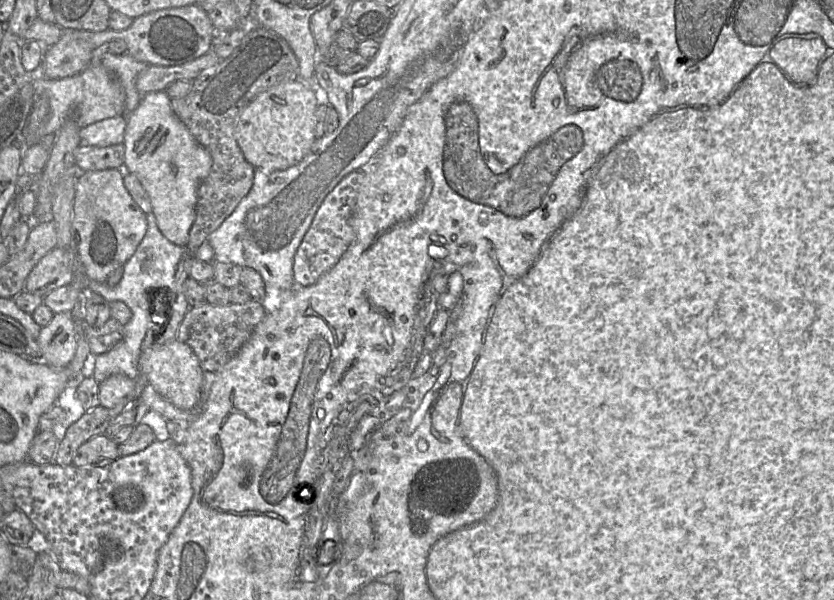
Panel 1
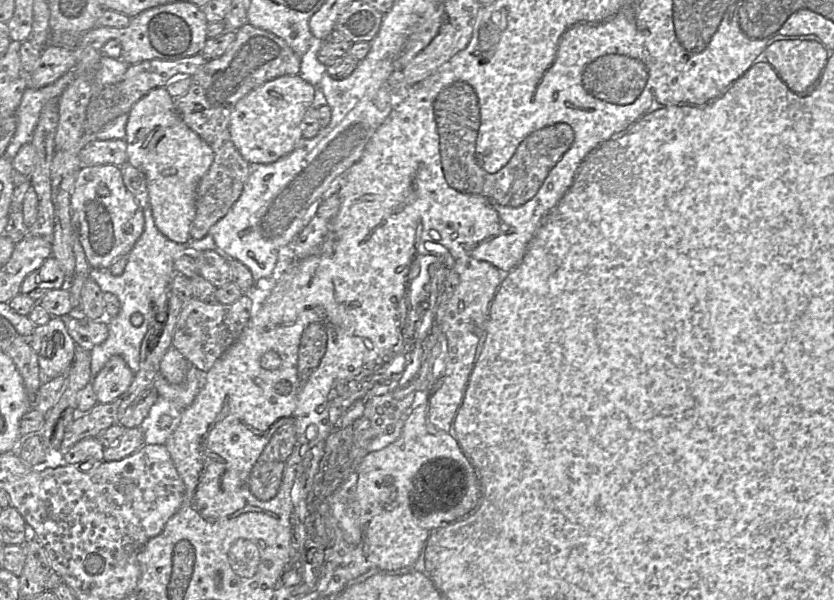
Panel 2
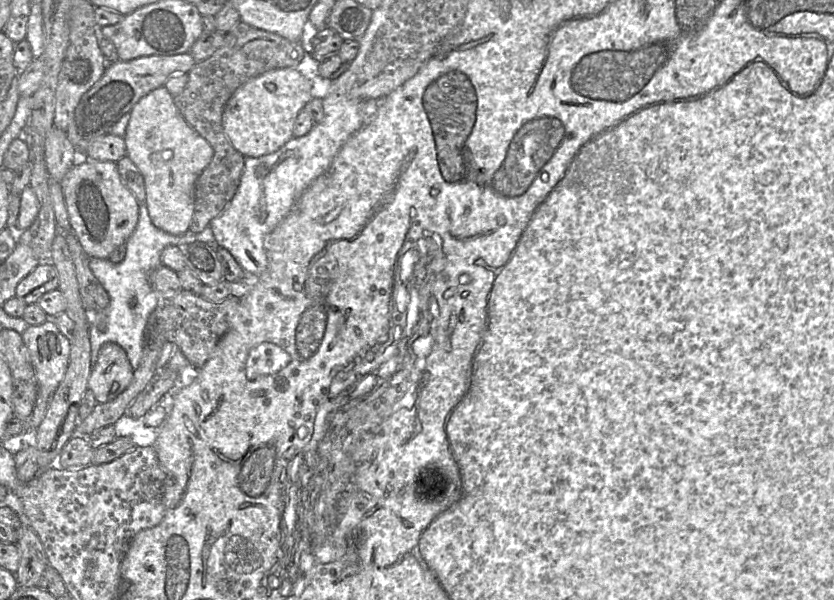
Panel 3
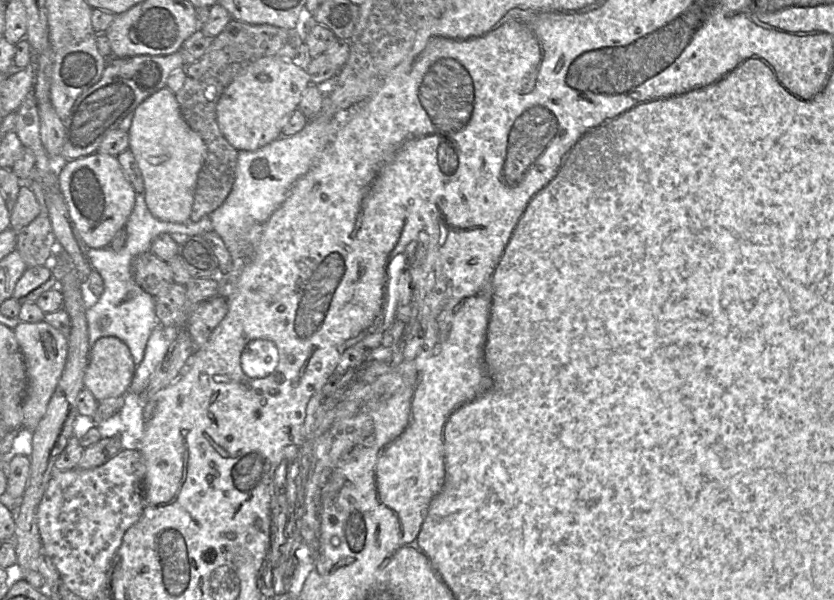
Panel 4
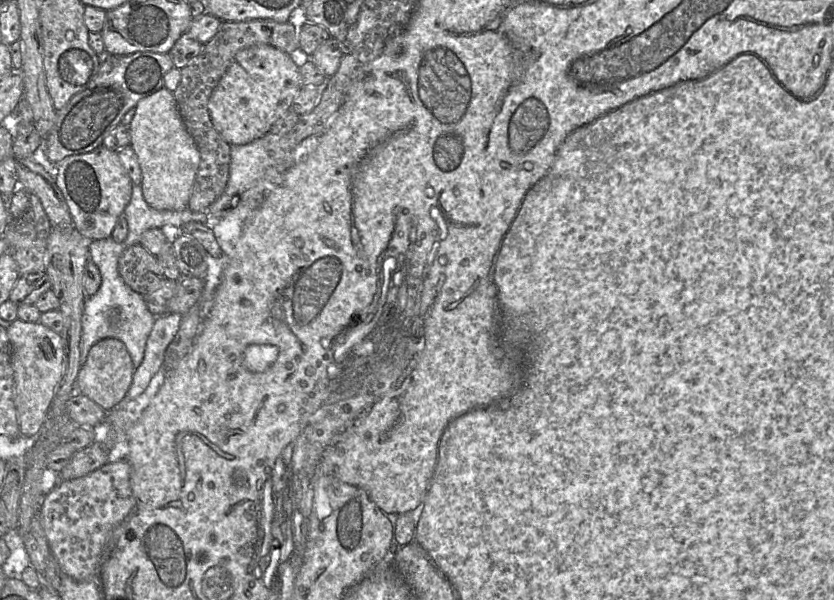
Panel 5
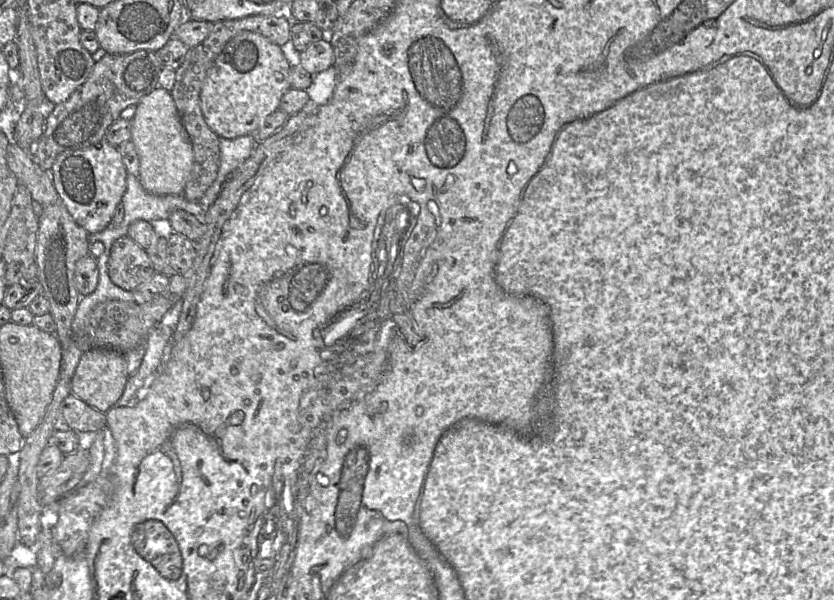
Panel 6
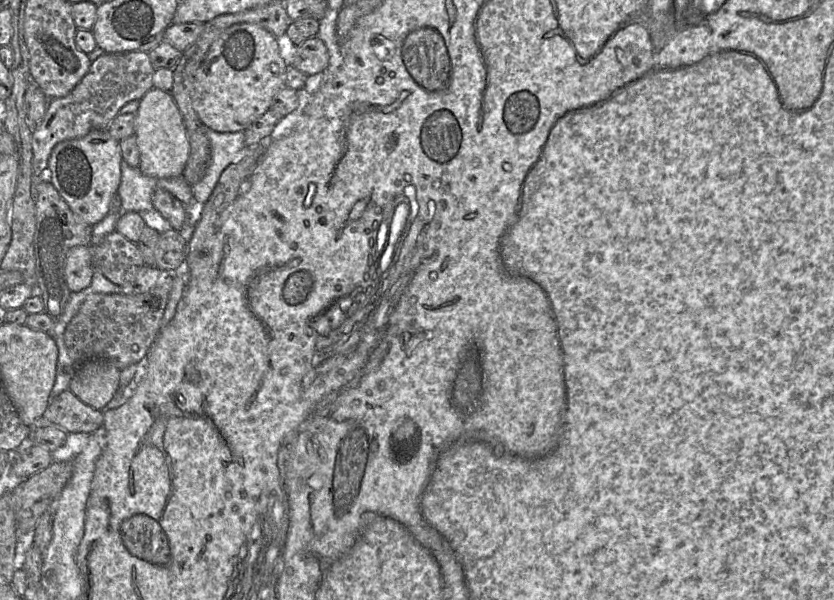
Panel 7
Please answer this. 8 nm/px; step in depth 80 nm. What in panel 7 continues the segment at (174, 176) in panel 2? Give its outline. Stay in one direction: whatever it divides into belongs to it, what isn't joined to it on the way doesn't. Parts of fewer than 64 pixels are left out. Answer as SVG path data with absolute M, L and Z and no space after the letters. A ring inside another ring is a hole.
M152 88L140 100L134 135L140 152L139 169L151 178L181 177L189 157L190 144L179 108L171 93Z

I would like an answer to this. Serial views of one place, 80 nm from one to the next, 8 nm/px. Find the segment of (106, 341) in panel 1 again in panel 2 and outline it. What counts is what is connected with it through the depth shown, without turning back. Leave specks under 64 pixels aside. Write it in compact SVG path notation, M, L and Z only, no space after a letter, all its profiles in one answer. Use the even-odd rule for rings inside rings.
M71 315L61 317L68 334L76 343L76 347L82 347L91 351L96 345L101 344L108 337L107 319L90 320L75 318Z

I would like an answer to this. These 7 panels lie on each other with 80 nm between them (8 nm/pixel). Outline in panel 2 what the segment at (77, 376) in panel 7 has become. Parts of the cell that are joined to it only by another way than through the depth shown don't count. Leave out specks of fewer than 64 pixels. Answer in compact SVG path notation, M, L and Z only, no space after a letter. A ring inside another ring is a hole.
M112 356L91 381L98 402L114 401L128 389L134 375L122 357Z

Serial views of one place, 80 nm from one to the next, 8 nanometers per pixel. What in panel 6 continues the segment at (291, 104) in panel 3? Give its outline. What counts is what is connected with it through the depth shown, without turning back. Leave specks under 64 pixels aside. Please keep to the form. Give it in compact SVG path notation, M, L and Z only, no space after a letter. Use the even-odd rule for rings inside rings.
M254 32L238 33L225 45L203 82L200 106L206 124L221 138L251 135L268 115L279 108L282 96L291 88L290 69L280 46Z

